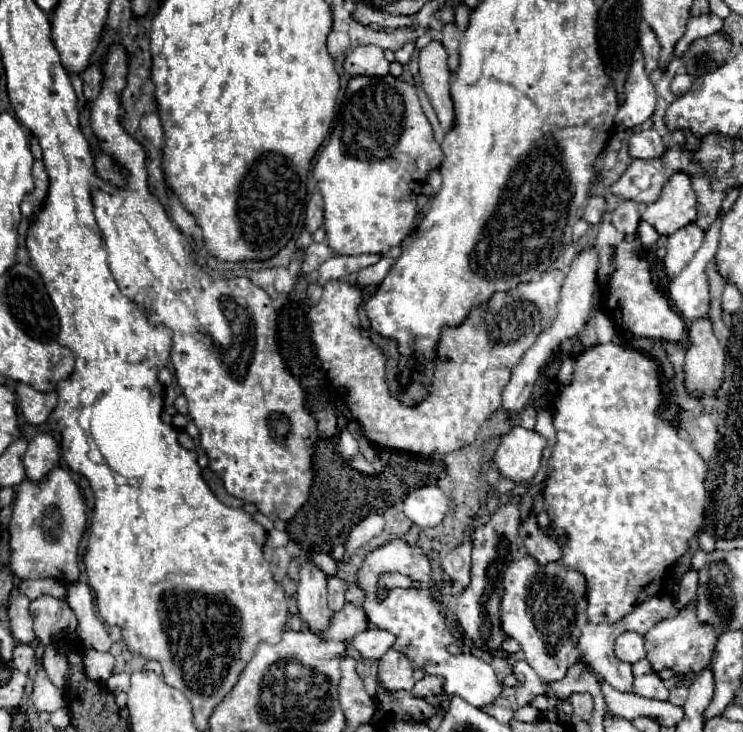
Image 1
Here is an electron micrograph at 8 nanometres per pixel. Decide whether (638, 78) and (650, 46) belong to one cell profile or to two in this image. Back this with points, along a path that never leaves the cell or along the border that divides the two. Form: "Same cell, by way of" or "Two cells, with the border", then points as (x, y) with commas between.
Two cells, with the border (639, 46), (640, 49), (642, 49), (645, 70), (652, 76)

